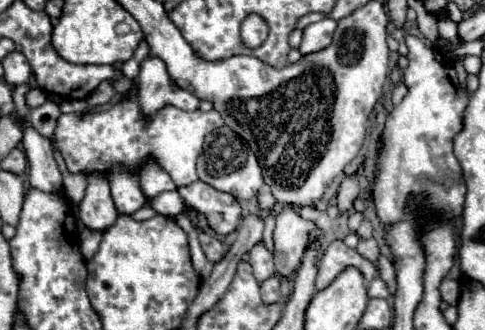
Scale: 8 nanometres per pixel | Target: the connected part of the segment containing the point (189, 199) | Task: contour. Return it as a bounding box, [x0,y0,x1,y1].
[178,181,240,235]

